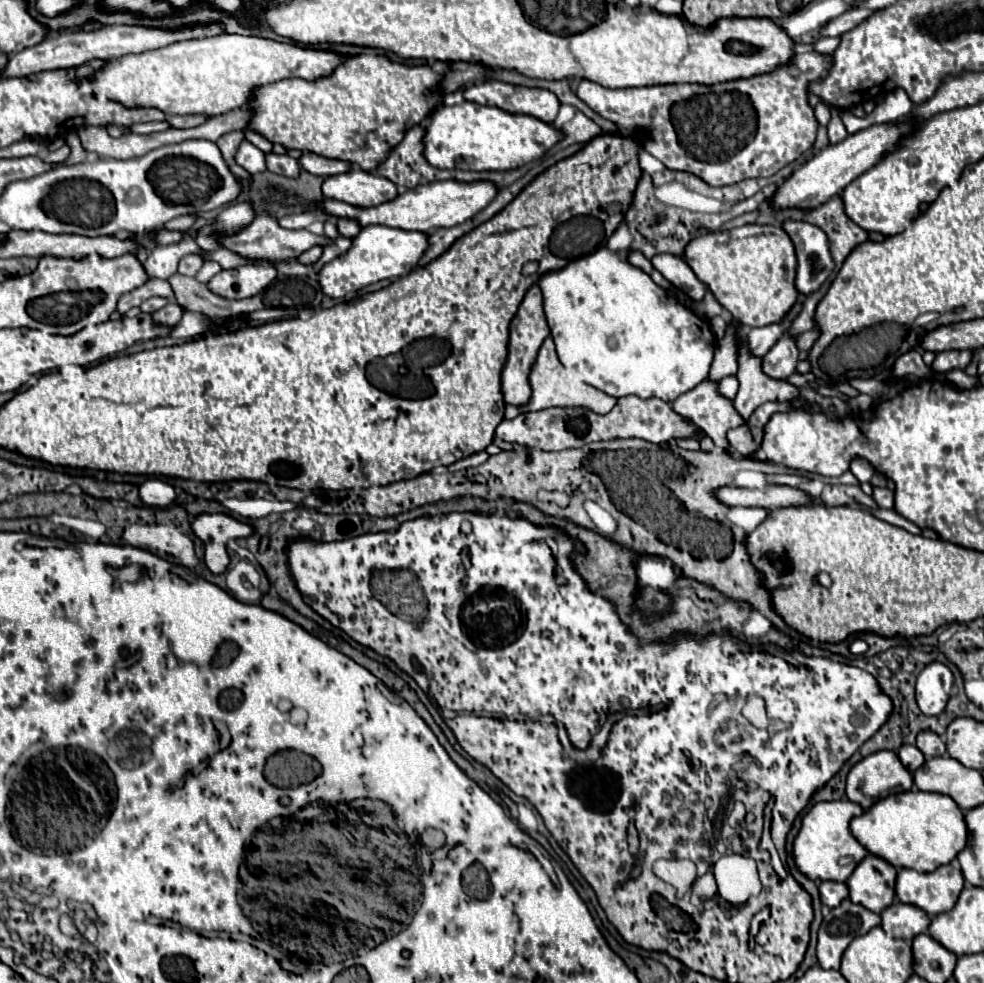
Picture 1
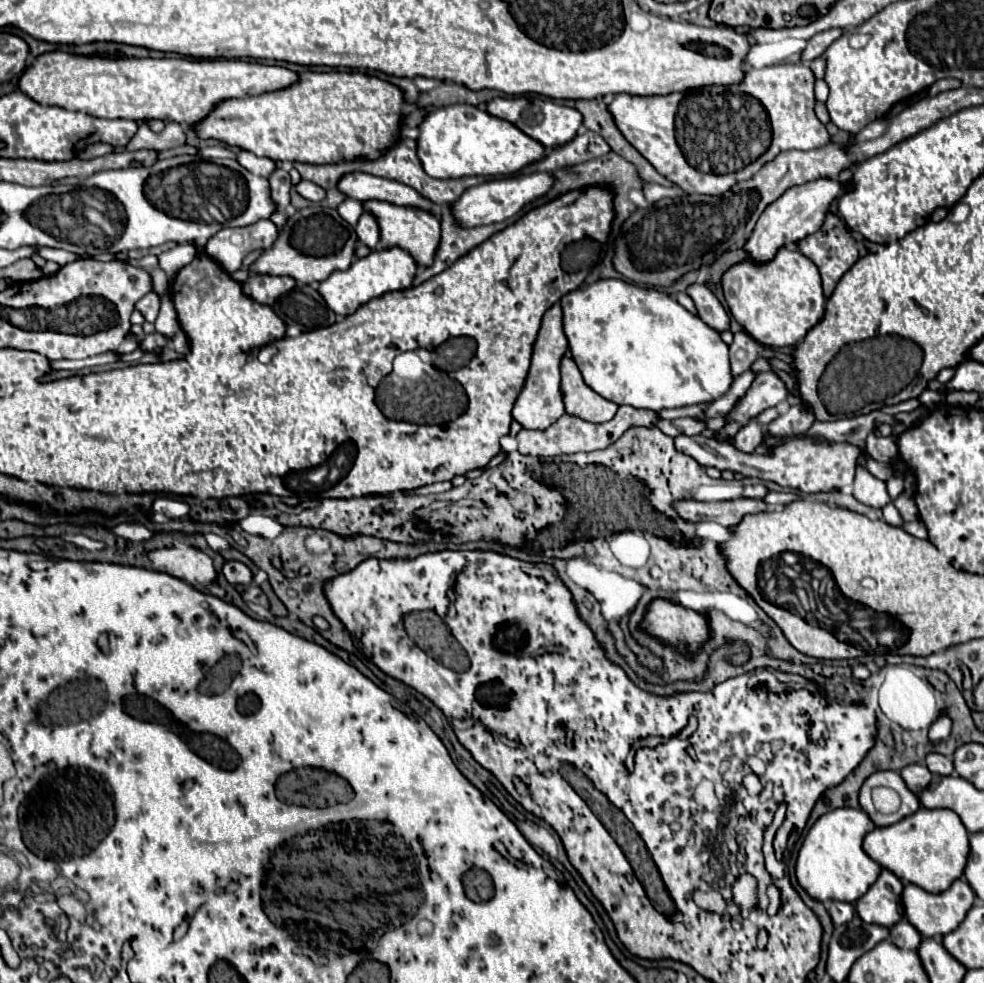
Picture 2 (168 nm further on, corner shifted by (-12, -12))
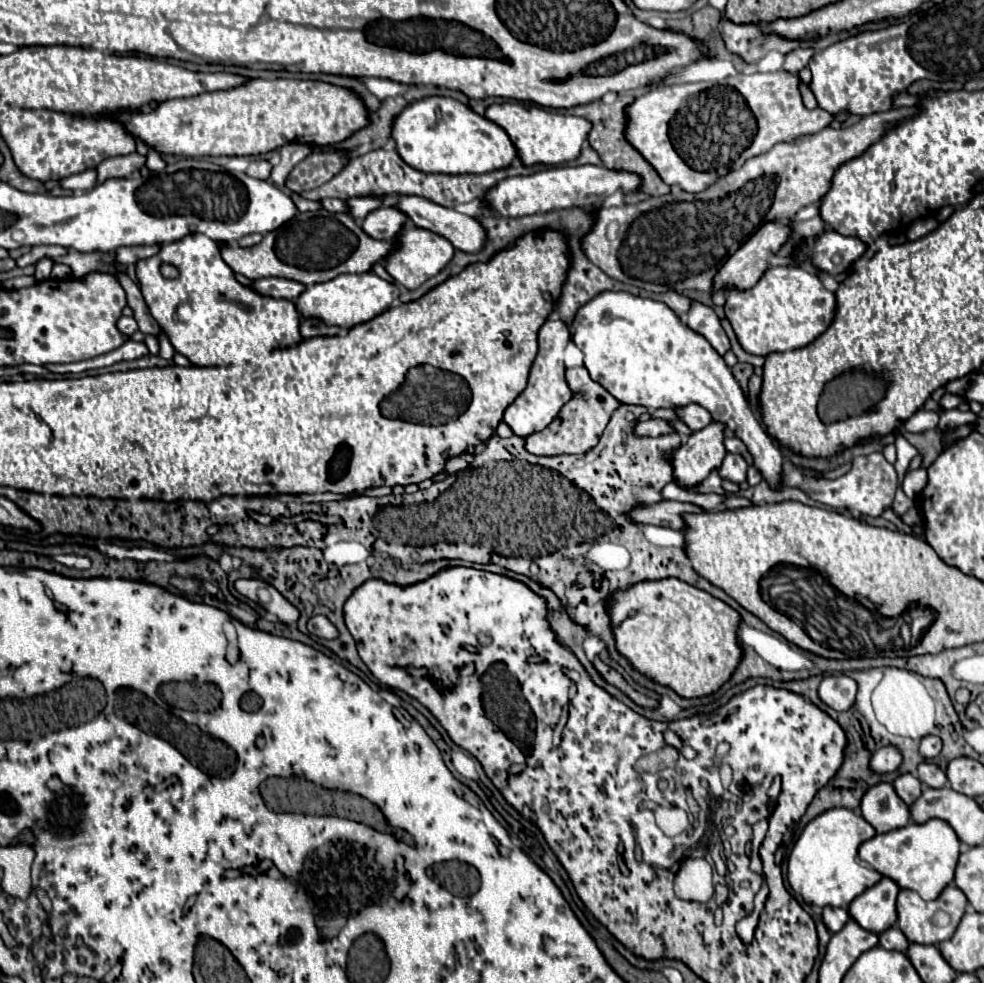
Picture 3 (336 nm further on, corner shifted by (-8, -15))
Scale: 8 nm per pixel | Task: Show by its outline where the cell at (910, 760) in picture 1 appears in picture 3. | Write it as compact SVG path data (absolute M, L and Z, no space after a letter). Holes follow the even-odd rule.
M904 773L904 775L896 777L894 789L896 789L896 793L900 795L900 799L902 799L906 805L912 805L912 803L918 799L920 791L922 791L922 783L920 783L918 777L914 777L914 775L910 775L910 773Z

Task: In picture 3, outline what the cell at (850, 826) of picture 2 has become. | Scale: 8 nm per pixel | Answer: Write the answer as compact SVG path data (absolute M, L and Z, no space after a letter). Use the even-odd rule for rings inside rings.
M830 809L812 819L788 859L788 883L794 893L802 895L808 905L848 907L854 897L882 879L878 871L862 867L858 861L858 847L874 835L874 827L854 811Z

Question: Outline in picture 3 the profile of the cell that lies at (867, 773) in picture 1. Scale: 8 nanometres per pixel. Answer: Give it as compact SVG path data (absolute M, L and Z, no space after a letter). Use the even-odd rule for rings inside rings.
M878 783L870 787L870 791L866 791L862 797L860 809L862 817L876 829L876 833L888 833L910 823L908 805L896 795L890 783ZM882 799L888 801L886 807L880 807Z

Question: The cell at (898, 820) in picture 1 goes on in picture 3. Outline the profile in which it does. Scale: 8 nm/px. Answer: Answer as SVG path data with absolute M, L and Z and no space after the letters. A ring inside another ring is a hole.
M930 819L926 823L910 821L906 827L874 835L862 843L858 855L878 873L894 879L898 887L916 891L924 901L932 901L938 899L942 889L954 879L954 869L960 855L960 839L956 831L942 819Z

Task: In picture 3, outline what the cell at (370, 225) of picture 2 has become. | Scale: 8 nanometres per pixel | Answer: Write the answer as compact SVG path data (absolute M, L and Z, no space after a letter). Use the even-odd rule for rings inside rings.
M378 207L370 211L362 223L362 229L366 235L378 241L390 241L400 231L402 223L406 223L406 215L398 211L396 207Z

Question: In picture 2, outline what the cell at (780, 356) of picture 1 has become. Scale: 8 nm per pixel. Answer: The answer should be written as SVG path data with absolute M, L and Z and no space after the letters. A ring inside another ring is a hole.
M772 370L756 374L752 386L746 390L742 400L738 400L738 404L726 414L726 424L716 432L714 438L718 442L730 440L752 418L756 418L766 408L772 408L778 402L786 400L786 396L788 396L786 384Z

